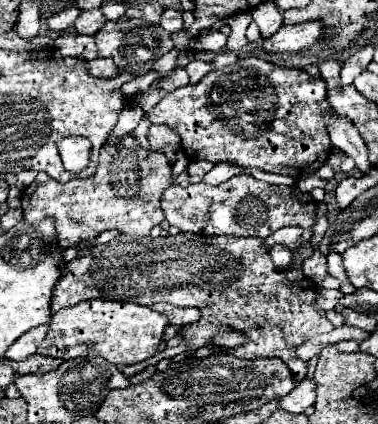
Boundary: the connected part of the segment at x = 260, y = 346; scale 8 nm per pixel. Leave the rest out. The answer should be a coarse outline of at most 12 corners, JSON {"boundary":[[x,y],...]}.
{"boundary":[[120,234],[74,258],[52,312],[90,298],[194,306],[190,350],[220,330],[280,358],[334,324],[258,238]]}

